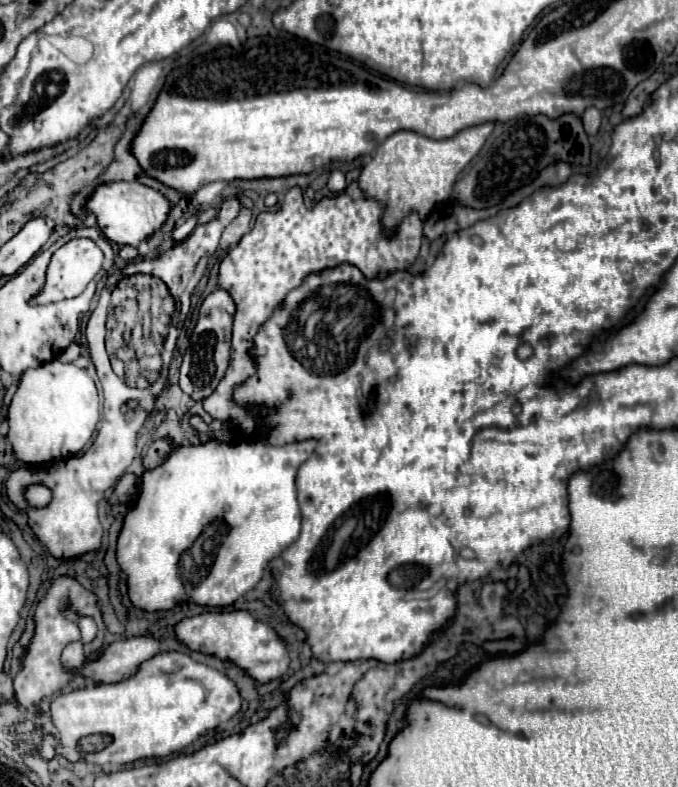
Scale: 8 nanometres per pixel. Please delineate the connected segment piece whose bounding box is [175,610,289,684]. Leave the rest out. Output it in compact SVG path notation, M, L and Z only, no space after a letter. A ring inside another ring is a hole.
M247 610L205 612L199 616L191 616L175 626L175 634L191 650L201 650L203 654L235 662L239 668L249 672L259 684L269 682L273 678L281 678L289 668L289 652L283 638L265 622L253 618L253 614Z

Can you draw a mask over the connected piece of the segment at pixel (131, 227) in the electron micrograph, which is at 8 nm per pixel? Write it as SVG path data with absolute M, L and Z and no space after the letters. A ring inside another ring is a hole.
M113 182L99 186L87 202L87 210L97 216L99 228L107 240L121 246L137 246L139 242L153 236L169 218L173 204L155 188L149 188L141 182Z

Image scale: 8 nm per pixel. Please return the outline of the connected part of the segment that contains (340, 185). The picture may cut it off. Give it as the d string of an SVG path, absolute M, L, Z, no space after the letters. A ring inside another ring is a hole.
M335 170L331 176L329 176L329 182L327 182L327 188L329 188L329 192L331 194L339 194L339 192L343 192L345 190L345 176L343 176L343 172L339 172L339 170Z

